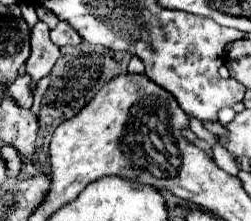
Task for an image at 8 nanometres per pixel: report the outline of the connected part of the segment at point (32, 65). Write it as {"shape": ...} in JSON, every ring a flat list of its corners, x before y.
{"shape":[[37,21,31,31,31,55,25,61,25,71,31,77,33,87,39,79,49,75,59,55,59,47,49,39,49,27,43,21]]}

